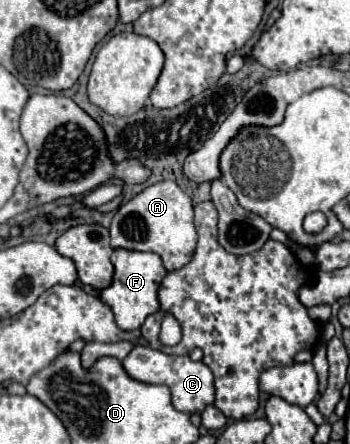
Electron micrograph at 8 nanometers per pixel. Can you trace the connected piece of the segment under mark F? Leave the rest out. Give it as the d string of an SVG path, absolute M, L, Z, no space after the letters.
M115 249L111 261L115 265L115 275L113 275L113 283L101 291L101 301L105 301L113 309L115 321L121 329L125 331L139 329L149 315L159 311L157 289L161 285L161 279L167 275L167 271L161 263L161 257L155 253Z

